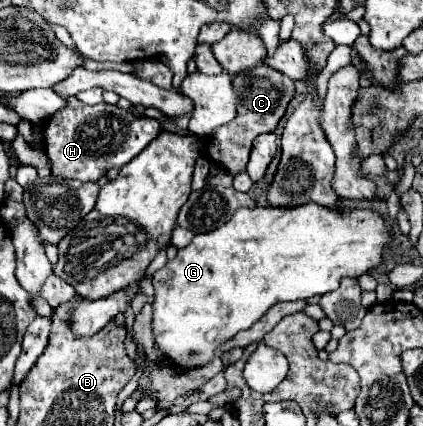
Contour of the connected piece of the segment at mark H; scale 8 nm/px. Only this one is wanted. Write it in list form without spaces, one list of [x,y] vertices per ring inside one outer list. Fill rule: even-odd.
[[[76,97],[68,101],[70,105],[52,115],[44,127],[44,151],[52,163],[54,177],[98,181],[108,169],[132,161],[160,133],[160,123],[156,119],[138,119],[116,105],[86,105]]]

